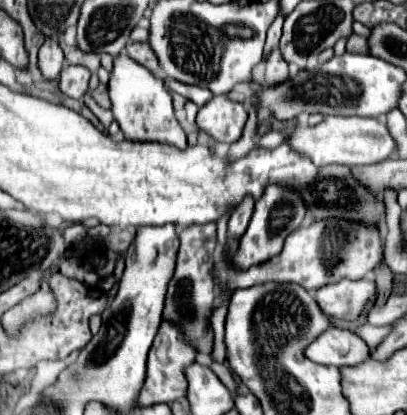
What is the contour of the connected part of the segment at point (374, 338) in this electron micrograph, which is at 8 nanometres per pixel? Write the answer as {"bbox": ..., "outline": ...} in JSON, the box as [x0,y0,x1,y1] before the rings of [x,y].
{"bbox":[356,323,390,349],"outline":[[[364,323],[364,325],[356,327],[356,333],[366,341],[371,349],[375,349],[376,345],[390,333],[388,329],[390,329],[390,325],[386,325],[386,327],[374,327],[370,323]]]}

